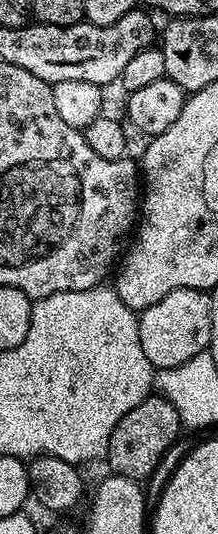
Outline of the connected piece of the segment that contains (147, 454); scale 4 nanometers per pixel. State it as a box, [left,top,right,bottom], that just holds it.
[107,395,182,482]

